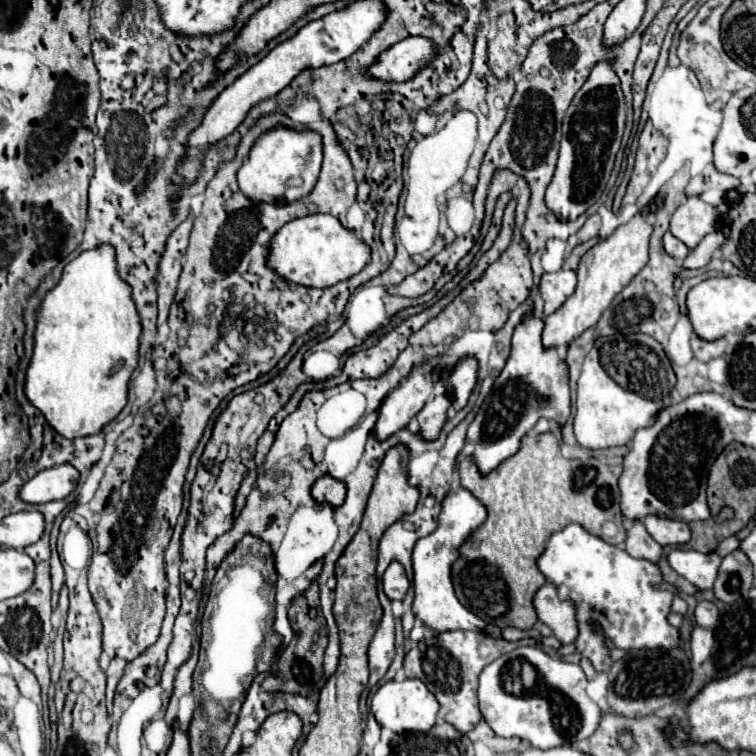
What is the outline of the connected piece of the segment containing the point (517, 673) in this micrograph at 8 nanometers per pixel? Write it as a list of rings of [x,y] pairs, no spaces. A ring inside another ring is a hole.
[[[519,646],[483,668],[479,676],[479,710],[499,736],[517,736],[539,750],[589,738],[599,720],[599,706],[585,692],[587,678],[577,664],[551,658],[535,646]]]

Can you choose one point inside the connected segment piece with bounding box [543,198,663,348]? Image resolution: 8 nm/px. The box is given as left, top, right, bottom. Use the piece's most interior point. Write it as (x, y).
(611, 264)

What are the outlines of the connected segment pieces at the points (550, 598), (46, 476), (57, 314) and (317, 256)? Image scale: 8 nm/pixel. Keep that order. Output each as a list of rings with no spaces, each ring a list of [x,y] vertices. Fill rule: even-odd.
[[[547,582],[535,594],[535,610],[543,624],[553,630],[553,636],[561,644],[571,644],[577,638],[577,622],[575,622],[575,608],[571,602],[561,600],[557,590],[551,582]]]
[[[53,466],[35,474],[19,488],[19,498],[27,504],[45,504],[51,500],[63,500],[75,488],[79,472],[73,466]]]
[[[101,244],[81,252],[63,268],[59,284],[45,294],[37,310],[33,358],[25,374],[27,400],[45,416],[53,430],[65,438],[99,434],[127,404],[129,378],[139,360],[139,336],[141,318],[131,298],[131,286],[117,272],[115,248]]]
[[[311,214],[287,222],[271,236],[267,256],[267,266],[281,278],[311,288],[327,288],[347,280],[361,272],[367,262],[369,248],[365,242],[351,230],[343,228],[341,222],[331,214]]]

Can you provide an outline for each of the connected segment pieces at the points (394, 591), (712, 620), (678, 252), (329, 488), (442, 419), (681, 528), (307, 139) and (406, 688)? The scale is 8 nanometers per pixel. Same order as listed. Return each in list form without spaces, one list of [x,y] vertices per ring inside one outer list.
[[[391,562],[383,576],[383,590],[389,600],[401,600],[409,590],[409,578],[399,562]]]
[[[701,600],[695,608],[695,622],[697,626],[703,626],[703,628],[713,628],[717,624],[717,618],[719,618],[719,612],[717,612],[717,606],[709,600]]]
[[[671,232],[663,236],[663,246],[665,246],[665,252],[677,260],[683,260],[689,254],[689,248],[683,242],[679,242],[679,238],[675,238]]]
[[[329,474],[319,476],[313,484],[313,490],[311,490],[311,494],[317,502],[331,502],[331,506],[341,506],[343,498],[345,498],[345,492],[347,492],[345,482],[337,480]]]
[[[445,392],[445,394],[439,394],[435,396],[433,400],[429,400],[423,410],[417,414],[419,418],[419,432],[425,440],[435,440],[443,428],[443,424],[447,422],[447,410],[451,408],[451,396]]]
[[[645,516],[643,524],[647,528],[647,532],[653,536],[655,542],[659,542],[661,546],[667,544],[685,544],[691,538],[691,530],[685,522],[681,520],[673,520],[673,518],[663,518],[663,516]]]
[[[275,126],[263,132],[253,148],[249,150],[247,160],[237,172],[239,188],[251,200],[263,202],[293,202],[309,194],[317,182],[323,160],[323,140],[315,130],[293,130],[287,126]]]
[[[405,678],[401,682],[385,682],[371,700],[371,712],[375,720],[383,726],[389,728],[391,732],[427,732],[435,726],[435,718],[439,712],[439,702],[437,698],[427,690],[427,686],[417,680],[417,678]]]

